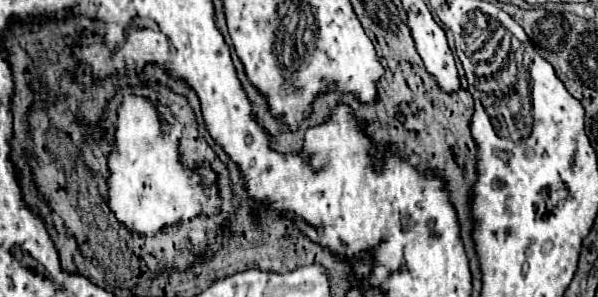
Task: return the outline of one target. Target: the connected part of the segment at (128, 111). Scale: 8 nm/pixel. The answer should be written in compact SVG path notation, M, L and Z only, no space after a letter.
M126 95L122 107L118 109L118 129L116 129L116 149L108 157L110 165L110 199L108 205L116 213L116 219L124 225L130 225L134 233L154 233L166 223L178 219L188 219L198 213L216 213L212 199L216 191L208 191L208 185L214 187L216 173L210 169L190 171L184 169L178 161L178 139L166 137L160 133L158 115L174 113L174 107L154 105L146 97Z

